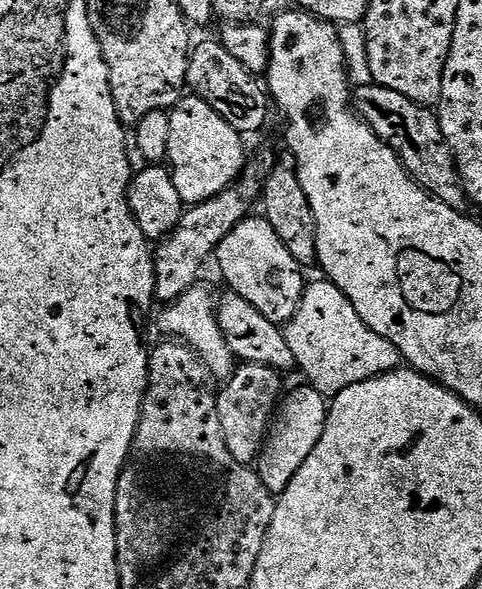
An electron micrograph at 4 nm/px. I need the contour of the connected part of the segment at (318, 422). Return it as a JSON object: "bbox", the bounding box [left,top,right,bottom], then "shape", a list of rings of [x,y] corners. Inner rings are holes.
{"bbox":[255,385,328,497],"shape":[[[303,385],[282,396],[274,413],[274,422],[270,426],[269,435],[261,450],[255,468],[264,486],[278,497],[286,490],[287,484],[293,478],[293,471],[298,457],[304,457],[315,449],[315,445],[323,435],[328,417],[328,400],[316,386]]]}

